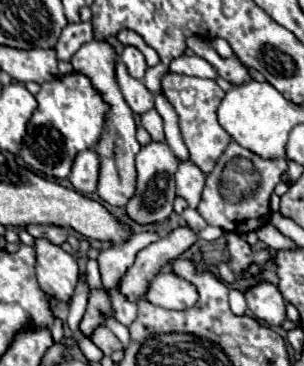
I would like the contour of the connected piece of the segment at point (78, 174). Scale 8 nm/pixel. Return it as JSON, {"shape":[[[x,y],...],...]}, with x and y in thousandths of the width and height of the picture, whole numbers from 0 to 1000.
{"shape":[[[276,410],[250,426],[224,492],[257,525],[296,530],[316,519],[316,503],[322,503],[322,459],[329,459],[329,432],[316,426],[316,415]]]}

